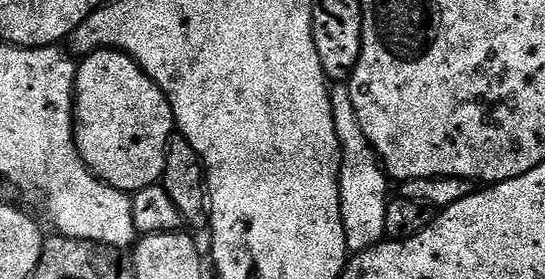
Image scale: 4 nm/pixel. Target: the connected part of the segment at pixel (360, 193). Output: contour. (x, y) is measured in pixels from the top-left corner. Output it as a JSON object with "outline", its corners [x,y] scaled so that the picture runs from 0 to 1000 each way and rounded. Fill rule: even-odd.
{"outline":[[[613,301],[604,351],[626,530],[622,685],[626,688],[629,828],[642,910],[662,907],[668,892],[679,892],[683,878],[697,878],[708,860],[706,803],[710,742],[717,717],[717,688],[714,692],[717,649],[708,624],[706,595],[699,588],[697,563],[684,538],[684,516],[677,509],[673,484],[666,484],[666,455],[659,455],[651,384],[644,384],[644,326],[639,301]]]}

